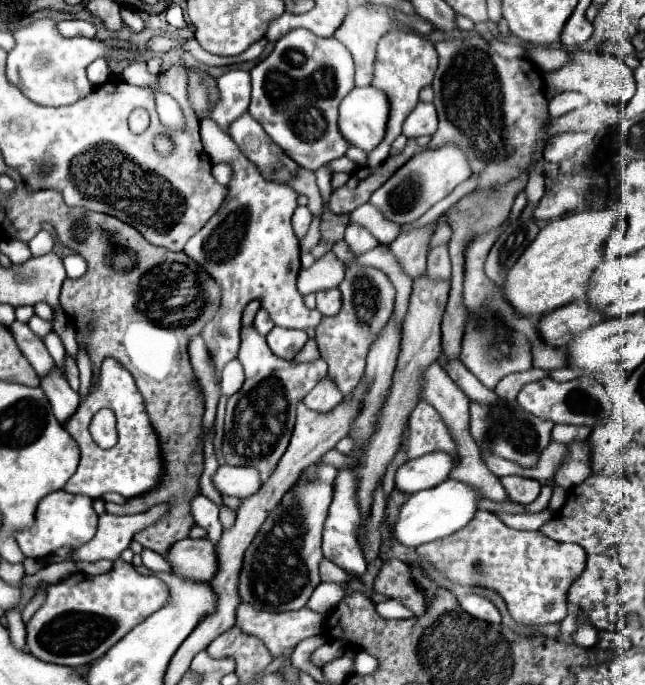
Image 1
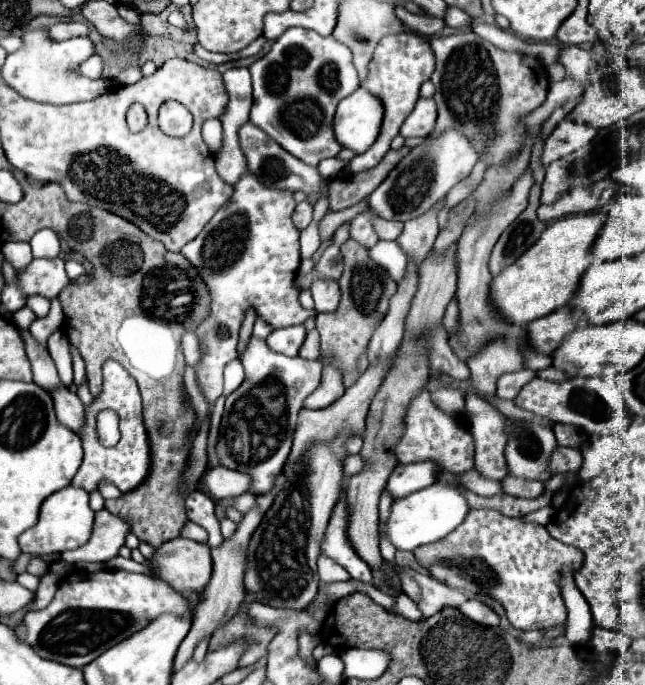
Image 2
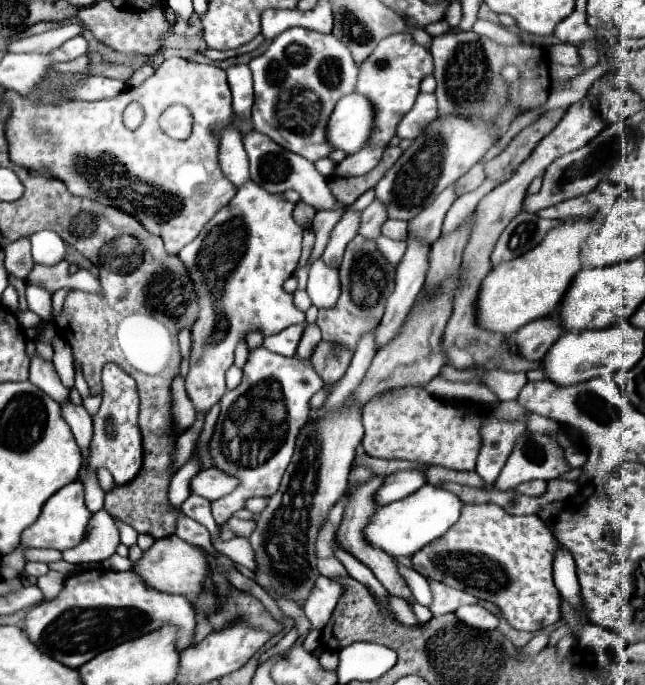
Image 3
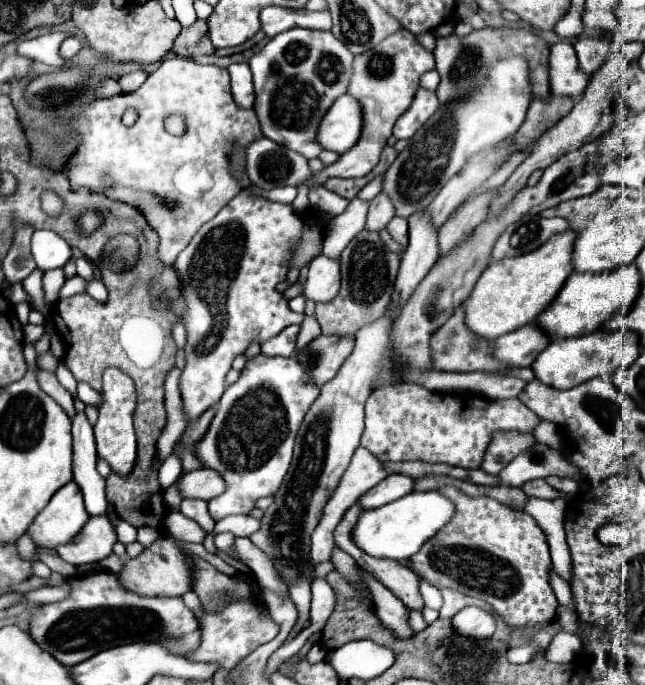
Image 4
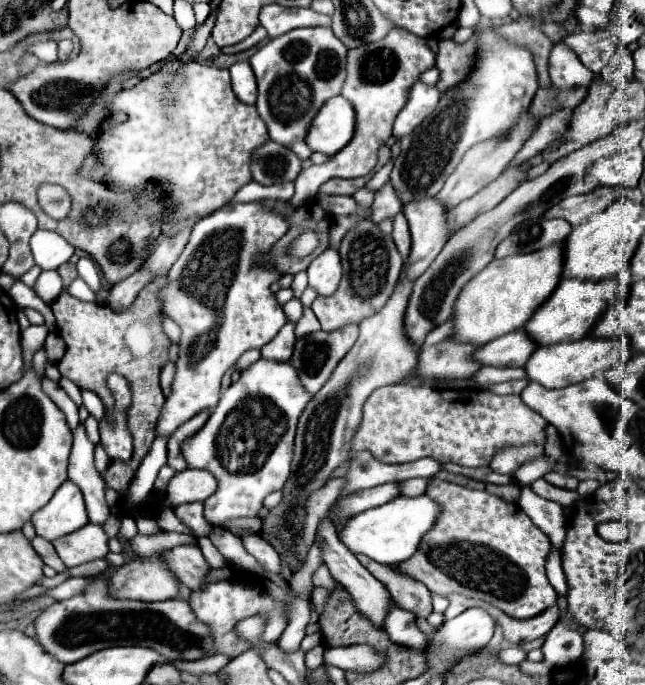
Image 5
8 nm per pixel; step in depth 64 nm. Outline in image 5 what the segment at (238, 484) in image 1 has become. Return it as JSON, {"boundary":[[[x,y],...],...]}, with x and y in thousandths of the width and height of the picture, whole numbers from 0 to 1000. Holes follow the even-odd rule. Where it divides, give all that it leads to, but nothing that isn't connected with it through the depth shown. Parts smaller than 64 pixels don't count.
{"boundary":[[[322,686],[276,689],[260,707],[260,730],[276,739],[285,733],[313,733],[338,712],[335,698]]]}

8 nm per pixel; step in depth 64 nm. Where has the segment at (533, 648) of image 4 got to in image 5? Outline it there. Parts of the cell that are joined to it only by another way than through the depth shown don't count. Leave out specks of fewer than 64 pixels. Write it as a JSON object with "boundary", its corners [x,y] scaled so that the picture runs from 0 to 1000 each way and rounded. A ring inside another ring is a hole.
{"boundary":[[[791,943],[784,949],[775,949],[775,964],[788,964],[788,969],[806,969],[816,964],[816,949],[806,943]]]}

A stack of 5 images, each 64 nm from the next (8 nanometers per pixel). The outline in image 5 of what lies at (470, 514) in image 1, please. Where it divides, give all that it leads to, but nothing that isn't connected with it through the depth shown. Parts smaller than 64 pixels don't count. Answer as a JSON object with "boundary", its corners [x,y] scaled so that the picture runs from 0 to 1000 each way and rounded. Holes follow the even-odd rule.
{"boundary":[[[654,721],[645,727],[617,724],[595,739],[564,745],[564,747],[546,753],[533,765],[533,771],[524,777],[524,785],[527,785],[527,791],[536,794],[536,800],[546,809],[567,809],[571,815],[577,815],[583,820],[617,826],[620,820],[633,818],[645,806],[651,788],[657,785],[657,780],[664,774],[670,774],[670,768],[679,762],[682,750],[685,750],[685,739],[676,730],[670,730],[664,721]]]}

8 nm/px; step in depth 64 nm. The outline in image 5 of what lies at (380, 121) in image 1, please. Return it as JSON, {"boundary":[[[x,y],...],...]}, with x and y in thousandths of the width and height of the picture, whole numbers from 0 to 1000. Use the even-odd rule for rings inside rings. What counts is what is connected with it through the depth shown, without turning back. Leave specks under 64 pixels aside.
{"boundary":[[[518,140],[493,164],[484,187],[478,193],[478,213],[487,222],[521,225],[527,222],[549,199],[552,164],[549,155],[533,140]]]}

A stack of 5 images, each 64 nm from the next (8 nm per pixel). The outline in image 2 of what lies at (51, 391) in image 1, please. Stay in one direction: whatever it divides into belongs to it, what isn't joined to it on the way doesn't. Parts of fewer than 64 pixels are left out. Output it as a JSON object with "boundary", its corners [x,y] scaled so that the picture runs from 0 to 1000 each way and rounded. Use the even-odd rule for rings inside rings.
{"boundary":[[[102,564],[81,569],[78,578],[84,584],[90,616],[105,622],[112,631],[124,631],[124,625],[130,622],[130,590],[124,587],[124,581],[112,575]]]}

